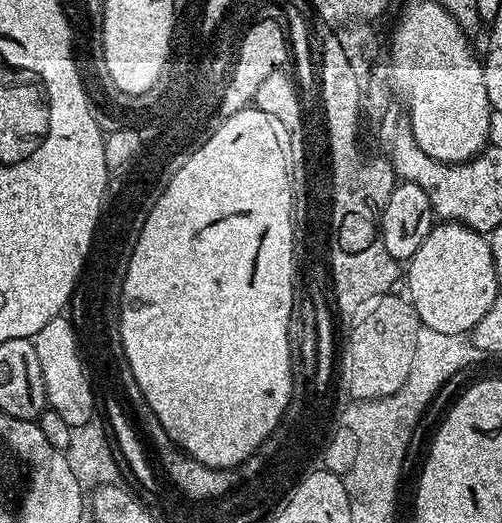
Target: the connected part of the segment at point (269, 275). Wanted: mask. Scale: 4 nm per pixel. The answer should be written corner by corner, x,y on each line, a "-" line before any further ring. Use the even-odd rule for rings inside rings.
253,105
224,120
201,146
201,150
193,153
168,181
140,229
136,249
132,249
122,282
119,331
123,353
142,394
141,402
150,407
175,446
205,466
232,468
245,462
277,430
291,399
293,377
290,372
287,322
293,313
294,189
291,187
291,168
286,166
278,134
269,113
259,111

